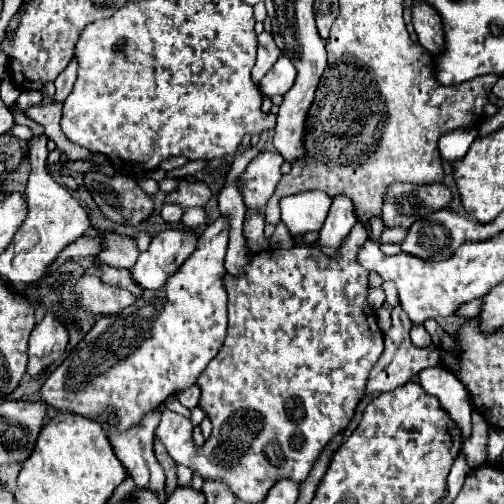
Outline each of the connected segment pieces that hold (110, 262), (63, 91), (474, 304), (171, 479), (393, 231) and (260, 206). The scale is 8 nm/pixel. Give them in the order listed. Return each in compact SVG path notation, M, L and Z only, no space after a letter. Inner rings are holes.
M105 232L105 248L97 258L103 264L113 268L133 268L133 264L137 262L137 256L139 256L139 250L131 238L115 232Z
M73 60L55 80L55 96L53 96L53 102L65 102L65 98L69 96L69 92L73 90L73 84L75 84L75 78L77 78L77 62Z
M471 300L471 302L463 304L463 306L457 310L457 314L459 314L459 316L465 316L465 318L473 318L473 316L479 314L481 304L483 304L483 300Z
M155 440L155 456L157 456L157 460L159 460L159 464L163 466L165 476L167 476L165 492L167 492L167 494L173 494L175 488L177 488L177 464L175 464L175 460L165 452L165 446L163 446L159 440Z
M402 227L385 228L380 237L380 243L401 243L407 236L407 230Z
M259 152L247 166L247 170L241 174L243 186L241 192L245 196L245 204L251 210L265 212L269 198L273 196L273 190L277 190L277 184L281 180L279 166L283 164L281 154L267 154Z

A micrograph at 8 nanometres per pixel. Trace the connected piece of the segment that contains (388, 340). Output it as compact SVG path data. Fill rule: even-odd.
M395 306L391 310L391 318L393 318L393 326L385 334L385 352L381 354L379 362L373 366L373 370L369 374L367 394L373 394L373 392L391 392L391 390L403 386L405 382L409 382L411 376L417 374L419 370L423 370L427 366L437 366L439 364L439 350L435 346L429 346L429 348L417 348L417 346L413 346L413 342L409 338L411 320L409 320L409 316L405 316L405 312L403 312L401 306Z

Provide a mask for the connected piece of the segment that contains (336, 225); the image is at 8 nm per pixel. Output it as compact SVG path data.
M345 196L333 198L333 206L329 210L329 216L319 230L317 246L321 248L339 248L343 240L349 236L353 224L357 222L357 216L353 212L353 204Z

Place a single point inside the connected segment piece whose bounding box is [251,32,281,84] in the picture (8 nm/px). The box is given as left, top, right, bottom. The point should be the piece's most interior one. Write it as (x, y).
(267, 55)

